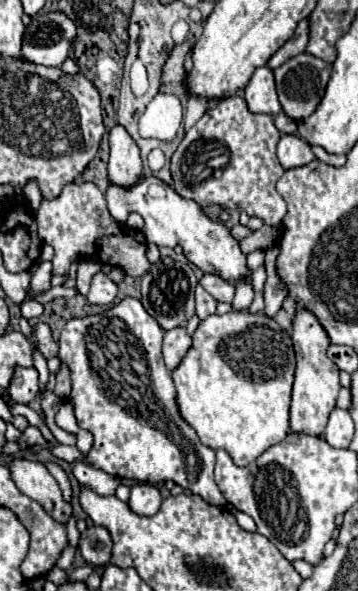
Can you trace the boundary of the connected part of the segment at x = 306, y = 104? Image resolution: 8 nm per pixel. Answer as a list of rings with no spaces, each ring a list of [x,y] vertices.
[[[306,52],[298,54],[298,56],[290,58],[288,62],[284,62],[282,66],[278,66],[274,70],[274,74],[276,74],[276,88],[278,88],[282,110],[292,120],[302,120],[302,118],[310,116],[312,110],[316,110],[316,106],[322,100],[326,82],[330,78],[330,72],[332,72],[332,64],[328,64],[328,62],[320,60],[320,58],[314,58],[314,56],[306,54]]]

